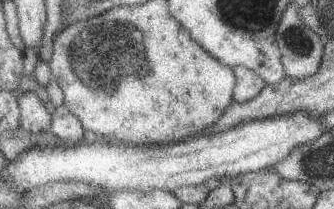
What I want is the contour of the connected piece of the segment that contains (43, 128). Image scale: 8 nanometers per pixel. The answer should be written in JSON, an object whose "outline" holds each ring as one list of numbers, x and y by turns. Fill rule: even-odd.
{"outline":[[26,92,19,97,19,100,23,111,22,127,31,133,50,133,55,117,48,111,48,107,40,99,40,95,35,92]]}

